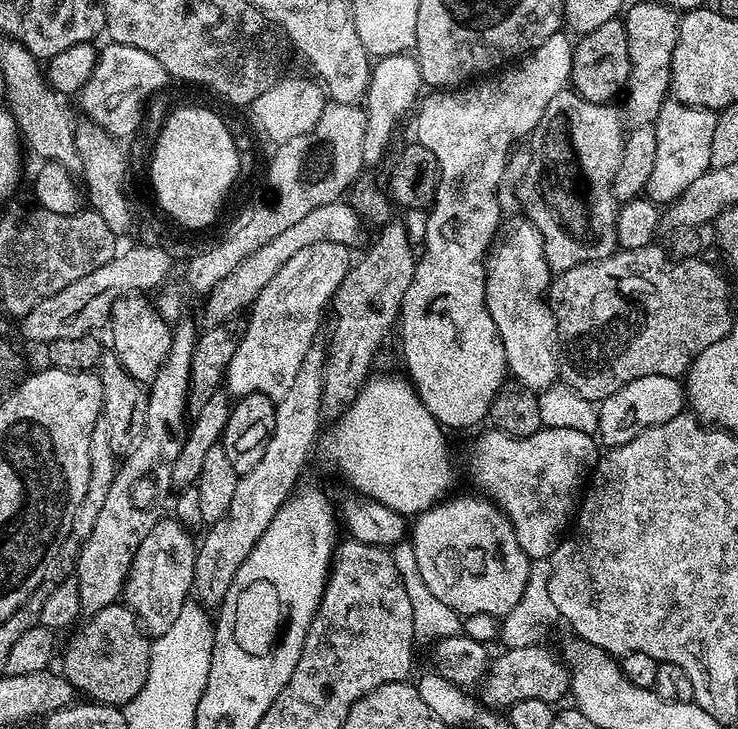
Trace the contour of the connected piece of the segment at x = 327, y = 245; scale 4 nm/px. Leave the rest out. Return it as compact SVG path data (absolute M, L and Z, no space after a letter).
M314 242L314 246L306 246L306 250L294 254L294 258L266 282L266 290L258 294L250 309L248 329L243 329L238 350L234 358L230 358L226 388L233 397L264 394L277 401L290 390L306 352L317 343L320 319L323 316L325 319L332 295L354 263L352 255L349 248L338 242Z

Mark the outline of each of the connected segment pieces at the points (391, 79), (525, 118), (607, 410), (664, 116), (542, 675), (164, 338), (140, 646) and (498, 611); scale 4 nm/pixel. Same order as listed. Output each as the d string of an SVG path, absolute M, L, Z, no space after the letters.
M400 53L379 57L369 71L368 91L365 92L366 120L365 141L362 142L362 158L365 167L372 168L384 156L400 120L415 109L423 80L413 55Z
M564 30L550 34L542 46L487 78L451 90L429 91L429 96L419 101L414 112L415 143L432 150L437 156L439 177L435 200L426 212L428 221L422 241L424 253L419 253L414 278L402 298L398 321L400 352L408 367L407 379L419 394L421 402L426 410L430 410L432 417L448 430L472 428L475 424L485 423L490 406L509 375L506 350L502 350L498 326L494 326L494 318L490 318L484 297L486 253L493 247L502 228L502 209L496 191L508 161L508 153L523 141L520 140L523 136L528 138L535 133L546 106L550 106L550 98L569 87L574 44L571 39L568 41L567 35L569 33Z
M647 376L646 378L638 378L626 386L622 386L622 390L610 394L599 405L599 439L601 441L604 439L608 448L617 448L630 442L630 438L634 438L650 426L670 422L670 418L674 418L678 413L685 411L685 408L686 388L677 377Z
M667 99L658 110L658 118L654 125L656 131L656 149L650 152L652 169L646 189L647 199L654 201L657 206L668 206L675 202L678 197L689 188L702 174L706 174L712 167L710 162L710 146L714 143L714 126L716 125L717 113L711 108L699 108L698 106L686 106L674 99Z
M537 643L525 648L509 648L502 651L497 660L495 657L479 685L483 703L493 710L507 710L514 702L522 702L526 698L538 698L538 702L559 705L559 700L570 692L568 665L557 653L556 657L550 649L544 647Z
M144 294L123 296L118 302L114 302L110 317L110 329L112 328L111 351L115 352L118 362L135 380L151 382L162 370L166 358L170 354L170 342L174 331L173 325L165 320L155 303L148 301Z
M117 602L91 613L72 634L68 645L62 648L62 674L77 693L84 695L85 692L88 695L85 697L97 704L123 706L136 697L142 686L146 686L152 645L127 604Z
M479 495L476 496L460 496L457 500L452 500L453 498L445 498L432 508L427 508L425 512L422 512L419 516L415 517L413 524L416 525L414 525L413 528L411 525L410 543L414 550L414 556L417 558L418 573L421 575L421 581L425 584L426 590L430 590L430 593L433 594L435 598L438 598L438 601L445 603L450 610L456 612L461 618L478 614L479 612L497 618L503 618L510 615L511 612L515 610L515 607L518 605L518 600L522 598L523 591L526 589L530 561L527 554L522 550L522 546L518 546L518 538L514 534L514 526L509 522L505 512L500 511L491 500L481 498Z

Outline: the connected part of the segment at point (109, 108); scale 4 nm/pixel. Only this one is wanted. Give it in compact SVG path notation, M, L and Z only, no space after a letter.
M105 43L105 48L99 49L96 58L96 69L90 74L84 89L78 94L80 108L87 119L95 122L99 128L109 133L111 136L123 138L123 136L132 136L136 132L136 127L140 124L140 115L144 112L144 103L163 86L169 83L170 77L168 71L146 50L138 50L134 46L122 46L121 44Z

